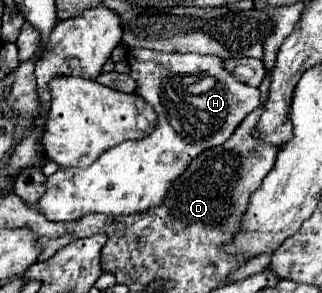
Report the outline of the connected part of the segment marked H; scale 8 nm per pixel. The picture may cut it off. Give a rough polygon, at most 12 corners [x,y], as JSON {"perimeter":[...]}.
{"perimeter":[[128,50],[142,140],[48,178],[52,222],[140,214],[260,106],[216,56]]}

